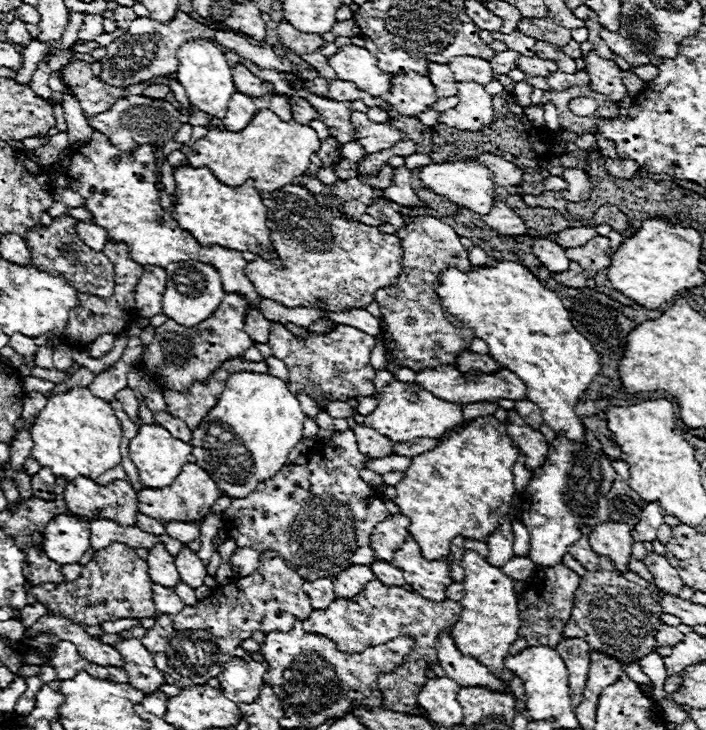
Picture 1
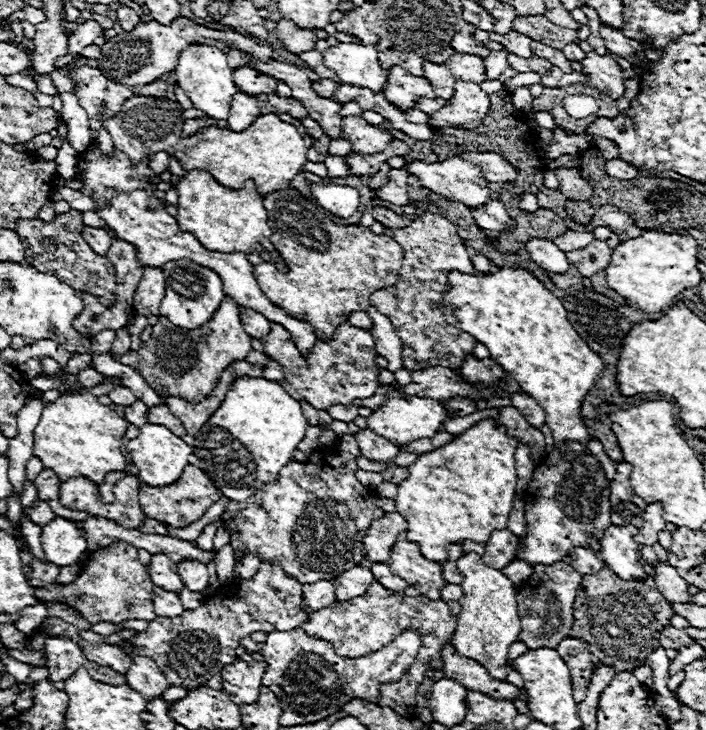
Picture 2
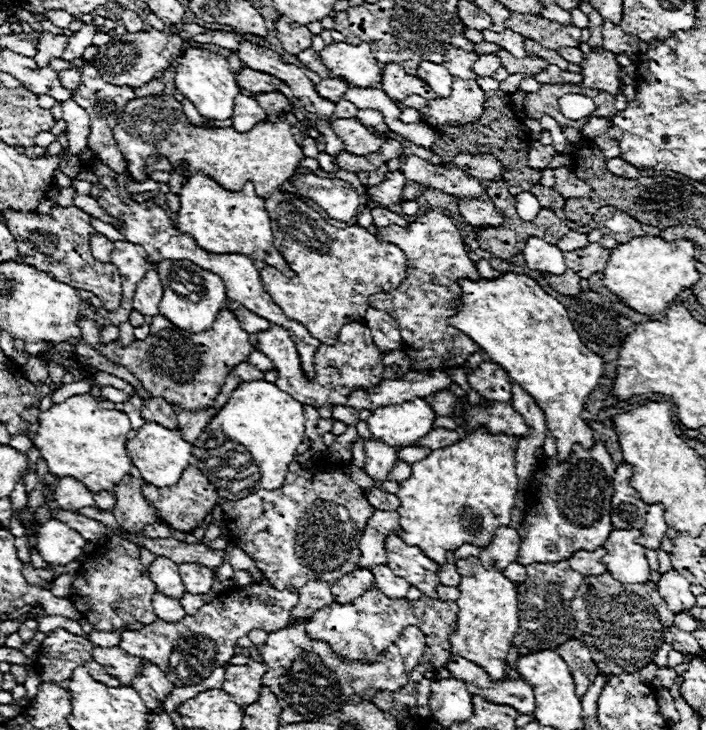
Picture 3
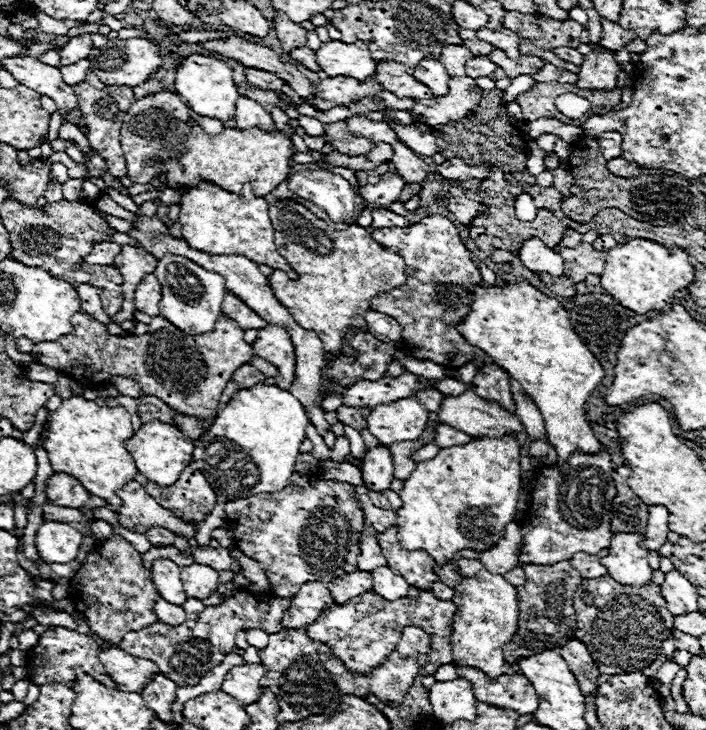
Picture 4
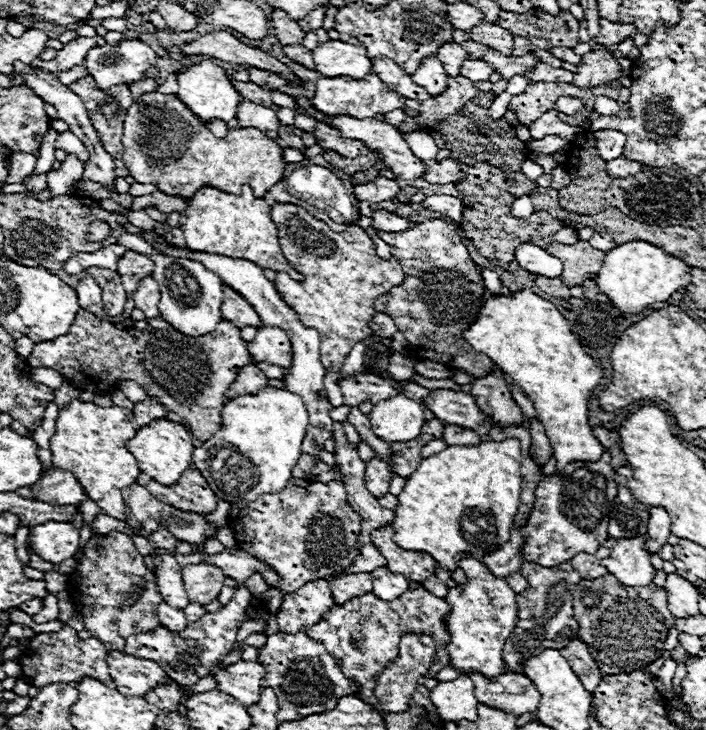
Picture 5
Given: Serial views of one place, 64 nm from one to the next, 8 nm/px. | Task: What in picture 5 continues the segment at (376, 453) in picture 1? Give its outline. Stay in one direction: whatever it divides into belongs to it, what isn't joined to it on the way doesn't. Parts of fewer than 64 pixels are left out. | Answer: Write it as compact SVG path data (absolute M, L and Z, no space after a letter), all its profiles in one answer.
M374 454L374 458L366 462L364 480L366 480L366 488L368 488L368 492L372 492L372 496L384 496L390 488L392 476L394 474L392 474L388 462L382 460L380 456Z

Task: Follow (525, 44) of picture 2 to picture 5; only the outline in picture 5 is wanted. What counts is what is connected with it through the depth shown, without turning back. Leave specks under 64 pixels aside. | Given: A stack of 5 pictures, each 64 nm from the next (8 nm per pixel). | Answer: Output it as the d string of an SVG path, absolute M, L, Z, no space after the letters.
M488 22L478 24L476 28L472 28L470 38L476 40L476 42L480 42L480 44L486 44L492 50L502 52L504 56L512 56L514 36L508 30L496 26L496 24L488 24Z

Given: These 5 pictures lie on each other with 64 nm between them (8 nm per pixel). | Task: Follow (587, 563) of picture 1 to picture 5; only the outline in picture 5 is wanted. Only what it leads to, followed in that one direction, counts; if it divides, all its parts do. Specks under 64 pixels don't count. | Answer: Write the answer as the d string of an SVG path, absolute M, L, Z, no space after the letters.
M600 547L596 554L586 554L580 552L576 554L570 564L580 572L580 576L584 580L594 580L594 578L600 578L604 574L608 574L608 570L600 564L600 560L610 555L610 549L606 547Z

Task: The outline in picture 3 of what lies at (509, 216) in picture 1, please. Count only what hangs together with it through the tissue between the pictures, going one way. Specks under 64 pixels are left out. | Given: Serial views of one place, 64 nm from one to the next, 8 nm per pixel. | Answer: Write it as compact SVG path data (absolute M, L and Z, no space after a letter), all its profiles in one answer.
M460 200L462 218L472 226L494 226L504 222L504 214L492 204L492 200Z

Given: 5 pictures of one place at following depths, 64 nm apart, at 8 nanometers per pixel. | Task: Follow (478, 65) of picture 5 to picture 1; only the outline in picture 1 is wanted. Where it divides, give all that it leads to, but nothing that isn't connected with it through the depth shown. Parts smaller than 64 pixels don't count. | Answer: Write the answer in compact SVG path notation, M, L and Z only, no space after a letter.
M506 50L506 52L498 52L496 58L492 58L492 70L496 72L496 76L500 74L508 74L510 70L516 68L516 58L520 58L518 52L512 52L512 50Z

